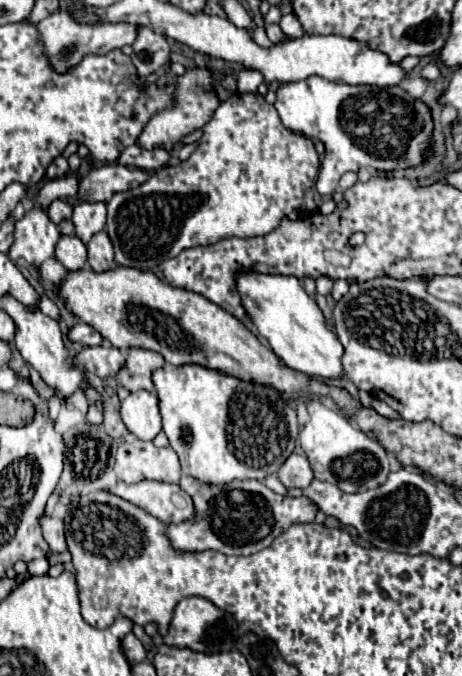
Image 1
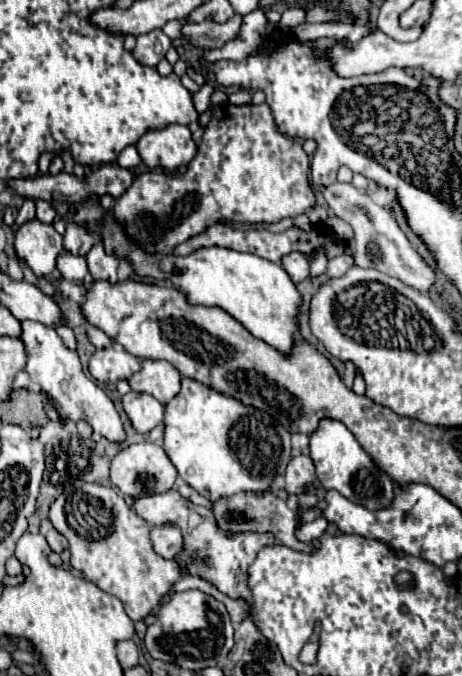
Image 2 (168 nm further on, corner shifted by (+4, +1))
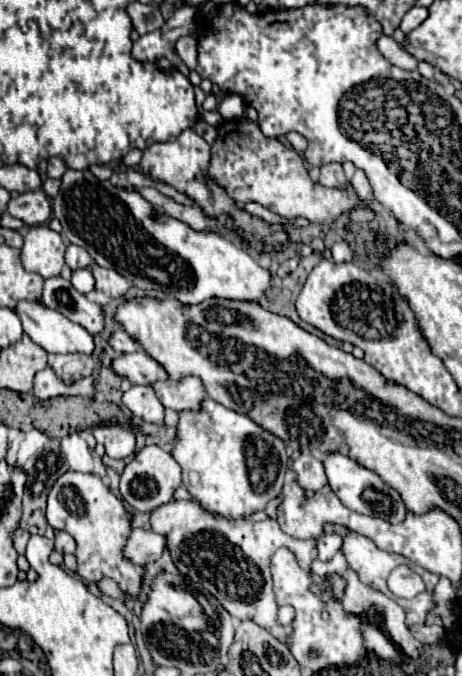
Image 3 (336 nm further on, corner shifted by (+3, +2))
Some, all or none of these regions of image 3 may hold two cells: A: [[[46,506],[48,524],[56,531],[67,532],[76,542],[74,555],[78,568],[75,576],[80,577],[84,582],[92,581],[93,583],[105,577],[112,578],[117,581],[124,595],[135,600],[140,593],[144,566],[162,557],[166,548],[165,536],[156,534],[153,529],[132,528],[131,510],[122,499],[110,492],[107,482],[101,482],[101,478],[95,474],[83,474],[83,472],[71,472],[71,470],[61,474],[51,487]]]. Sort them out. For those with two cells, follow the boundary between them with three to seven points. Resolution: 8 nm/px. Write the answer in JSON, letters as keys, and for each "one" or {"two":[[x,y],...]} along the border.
{"A":{"two":[[132,528],[121,553],[136,565],[143,567]]}}

